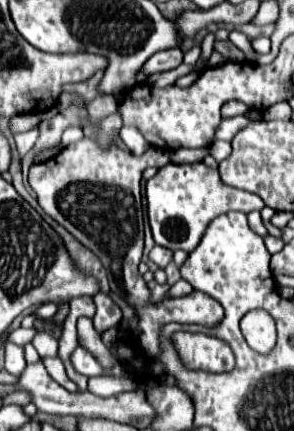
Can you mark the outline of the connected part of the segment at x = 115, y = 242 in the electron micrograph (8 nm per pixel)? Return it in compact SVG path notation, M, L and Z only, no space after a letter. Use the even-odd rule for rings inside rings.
M85 135L81 141L63 147L53 159L31 165L29 171L29 185L35 191L43 211L101 259L109 273L111 293L125 299L135 309L135 341L151 359L157 359L161 353L163 325L197 323L203 327L217 327L223 321L223 307L219 301L199 291L167 301L153 301L151 291L137 269L143 255L143 215L139 193L141 175L147 167L163 167L169 163L169 155L169 151L159 147L149 147L143 155L133 155L119 145L101 147L97 139Z

